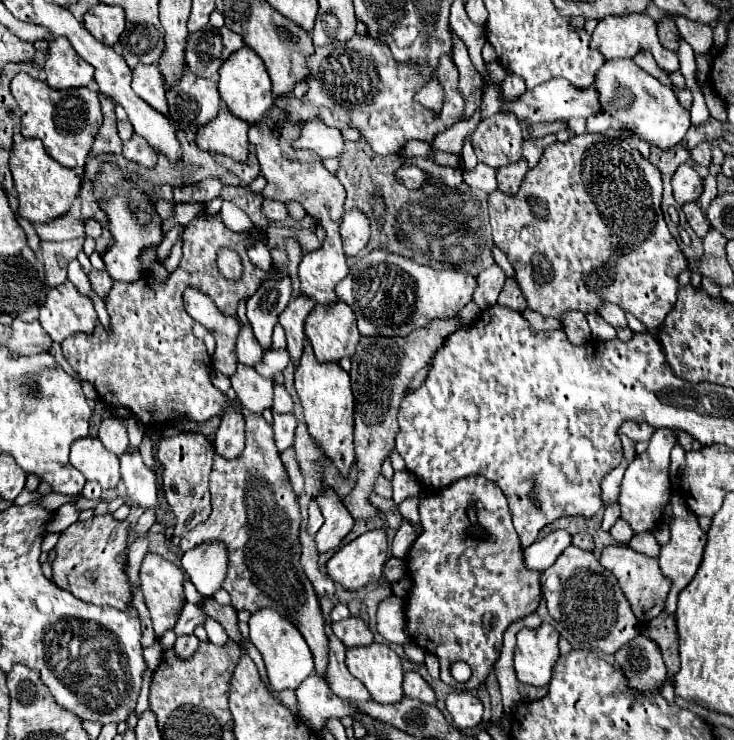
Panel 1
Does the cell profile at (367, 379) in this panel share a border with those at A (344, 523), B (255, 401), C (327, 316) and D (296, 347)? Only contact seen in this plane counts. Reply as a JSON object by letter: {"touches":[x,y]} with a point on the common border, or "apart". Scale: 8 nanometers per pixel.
{"A":{"touches":[349,511]},"B":"apart","C":{"touches":[356,347]},"D":"apart"}

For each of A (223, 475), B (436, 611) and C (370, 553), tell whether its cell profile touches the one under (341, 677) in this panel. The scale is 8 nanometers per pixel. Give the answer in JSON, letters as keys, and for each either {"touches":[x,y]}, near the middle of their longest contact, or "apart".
{"A":{"touches":[328,658]},"B":"apart","C":"apart"}

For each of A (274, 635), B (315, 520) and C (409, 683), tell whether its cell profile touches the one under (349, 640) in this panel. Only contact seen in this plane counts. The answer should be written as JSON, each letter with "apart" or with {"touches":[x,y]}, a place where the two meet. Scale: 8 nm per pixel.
{"A":"apart","B":"apart","C":"apart"}

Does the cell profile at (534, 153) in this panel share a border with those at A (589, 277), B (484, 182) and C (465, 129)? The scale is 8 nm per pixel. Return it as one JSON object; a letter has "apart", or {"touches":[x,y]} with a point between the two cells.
{"A":{"touches":[542,154]},"B":"apart","C":"apart"}

